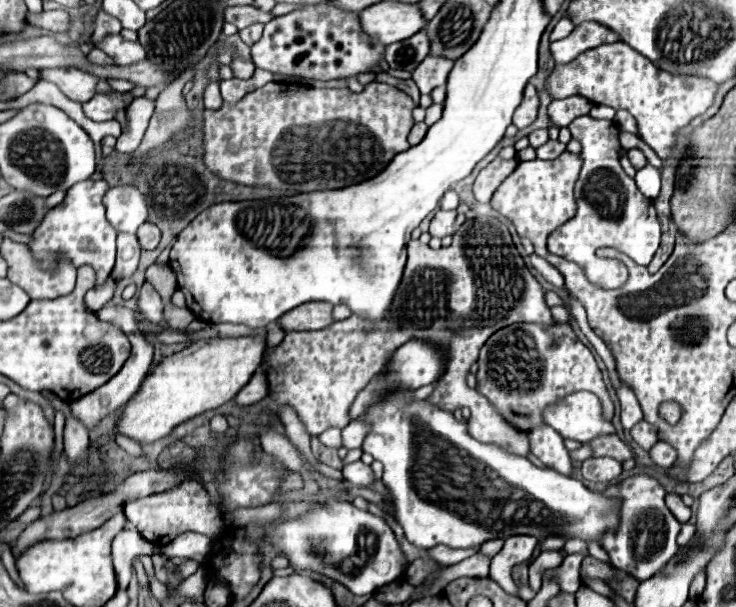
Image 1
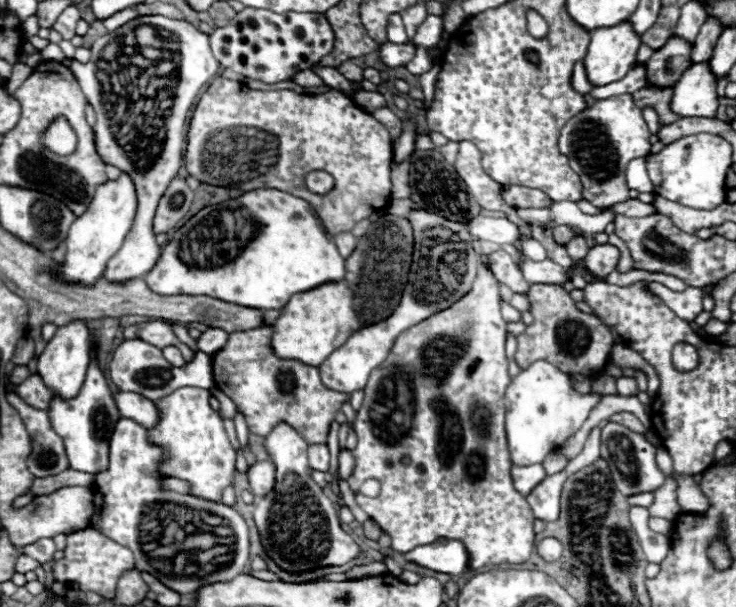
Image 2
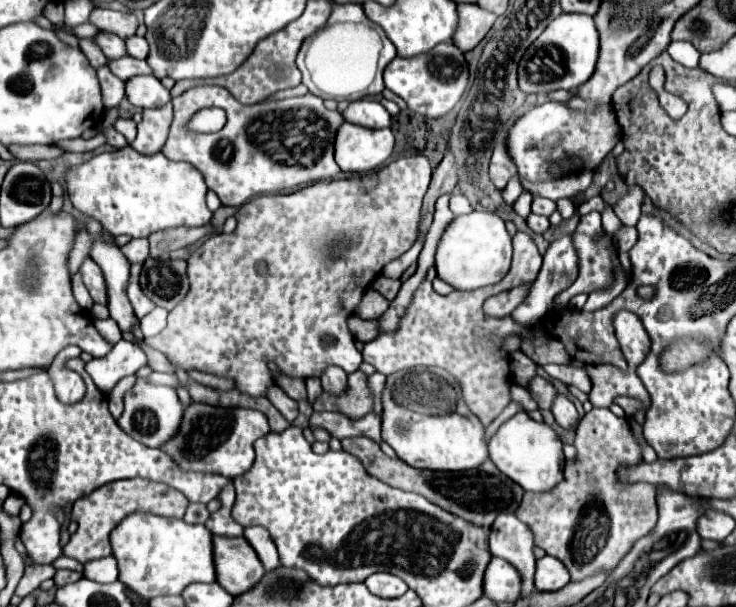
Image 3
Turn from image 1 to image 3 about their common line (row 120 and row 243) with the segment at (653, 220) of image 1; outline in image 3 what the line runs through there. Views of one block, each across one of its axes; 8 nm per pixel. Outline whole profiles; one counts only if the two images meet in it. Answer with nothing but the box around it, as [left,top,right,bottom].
[558,212,614,304]

